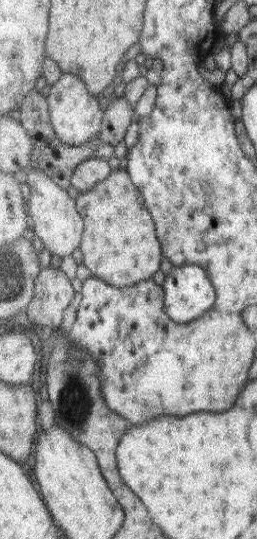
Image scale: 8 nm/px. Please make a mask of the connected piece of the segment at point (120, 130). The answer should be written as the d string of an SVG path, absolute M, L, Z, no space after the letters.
M122 93L118 94L118 98L110 103L105 111L105 122L103 122L103 132L99 134L99 138L103 143L111 143L114 145L125 142L129 128L135 124L138 112L135 104L129 101L127 96Z

